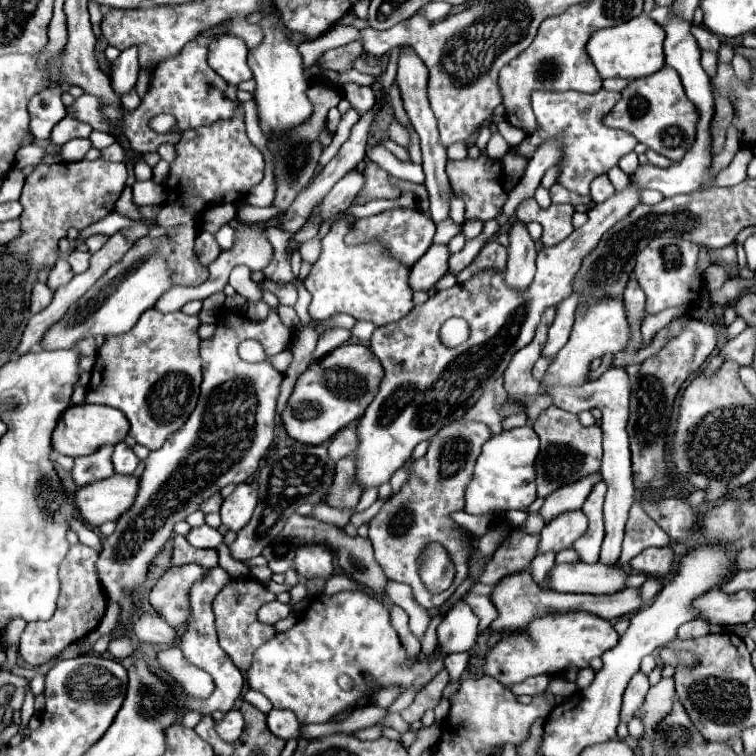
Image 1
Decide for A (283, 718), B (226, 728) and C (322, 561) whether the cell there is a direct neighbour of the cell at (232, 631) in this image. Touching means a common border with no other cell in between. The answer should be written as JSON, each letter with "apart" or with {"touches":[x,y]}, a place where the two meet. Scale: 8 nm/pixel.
{"A":"apart","B":"apart","C":"apart"}

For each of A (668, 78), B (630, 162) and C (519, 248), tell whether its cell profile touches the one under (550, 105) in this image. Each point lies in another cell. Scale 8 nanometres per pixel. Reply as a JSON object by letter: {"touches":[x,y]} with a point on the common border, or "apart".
{"A":{"touches":[616,128]},"B":{"touches":[624,155]},"C":"apart"}

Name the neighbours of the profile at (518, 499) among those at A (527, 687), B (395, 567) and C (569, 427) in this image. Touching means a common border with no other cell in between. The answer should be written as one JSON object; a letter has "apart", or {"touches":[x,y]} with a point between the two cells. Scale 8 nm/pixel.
{"A":"apart","B":{"touches":[473,471]},"C":{"touches":[535,459]}}

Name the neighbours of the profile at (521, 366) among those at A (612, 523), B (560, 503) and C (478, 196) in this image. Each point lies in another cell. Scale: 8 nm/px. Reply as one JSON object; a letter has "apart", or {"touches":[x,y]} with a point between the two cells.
{"A":{"touches":[551,397]},"B":"apart","C":"apart"}

